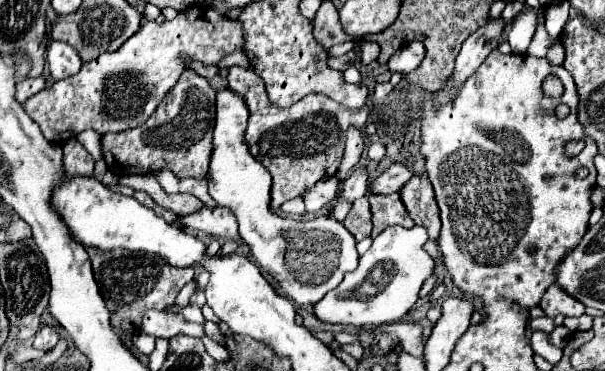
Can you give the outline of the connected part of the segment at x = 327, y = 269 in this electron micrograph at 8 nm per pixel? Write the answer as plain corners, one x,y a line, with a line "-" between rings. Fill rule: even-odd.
229,88
217,90
217,122
213,132
213,154
209,162
209,194
219,204
229,208
239,220
239,236
251,248
257,264
269,272
285,296
289,296
299,306
313,306
329,290
333,290
345,272
357,268
355,238
345,230
335,218
317,216
309,222
299,222
295,218
283,218
269,208
269,188
271,174
251,158
243,134
249,120
249,110
245,98

